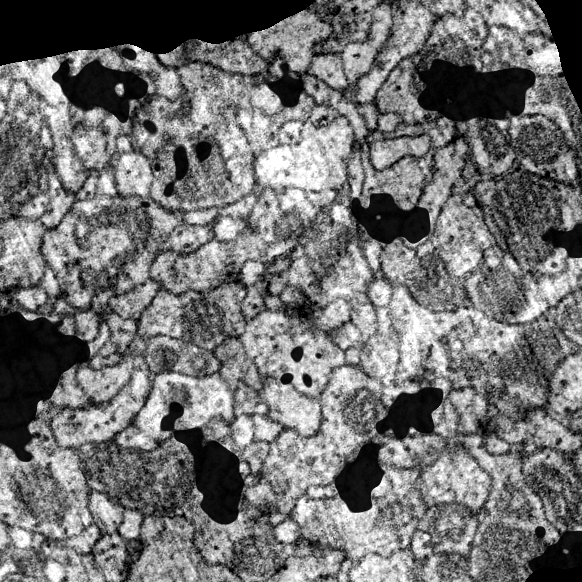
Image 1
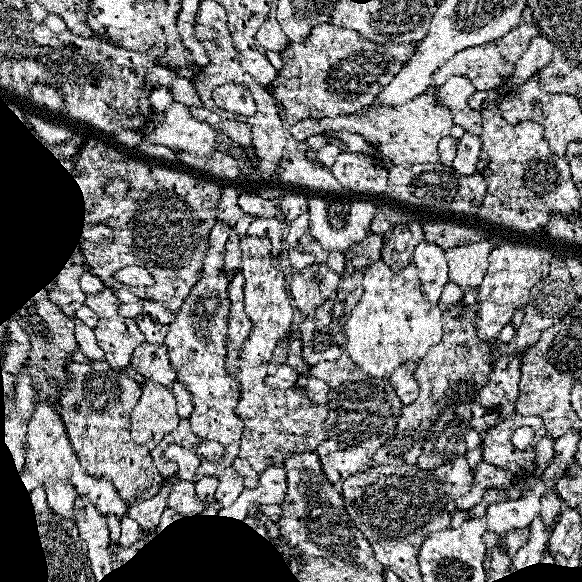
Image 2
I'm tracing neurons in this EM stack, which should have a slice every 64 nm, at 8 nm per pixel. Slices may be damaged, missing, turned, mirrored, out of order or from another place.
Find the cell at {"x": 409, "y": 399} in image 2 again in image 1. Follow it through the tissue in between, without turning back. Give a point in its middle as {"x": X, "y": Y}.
{"x": 131, "y": 438}

